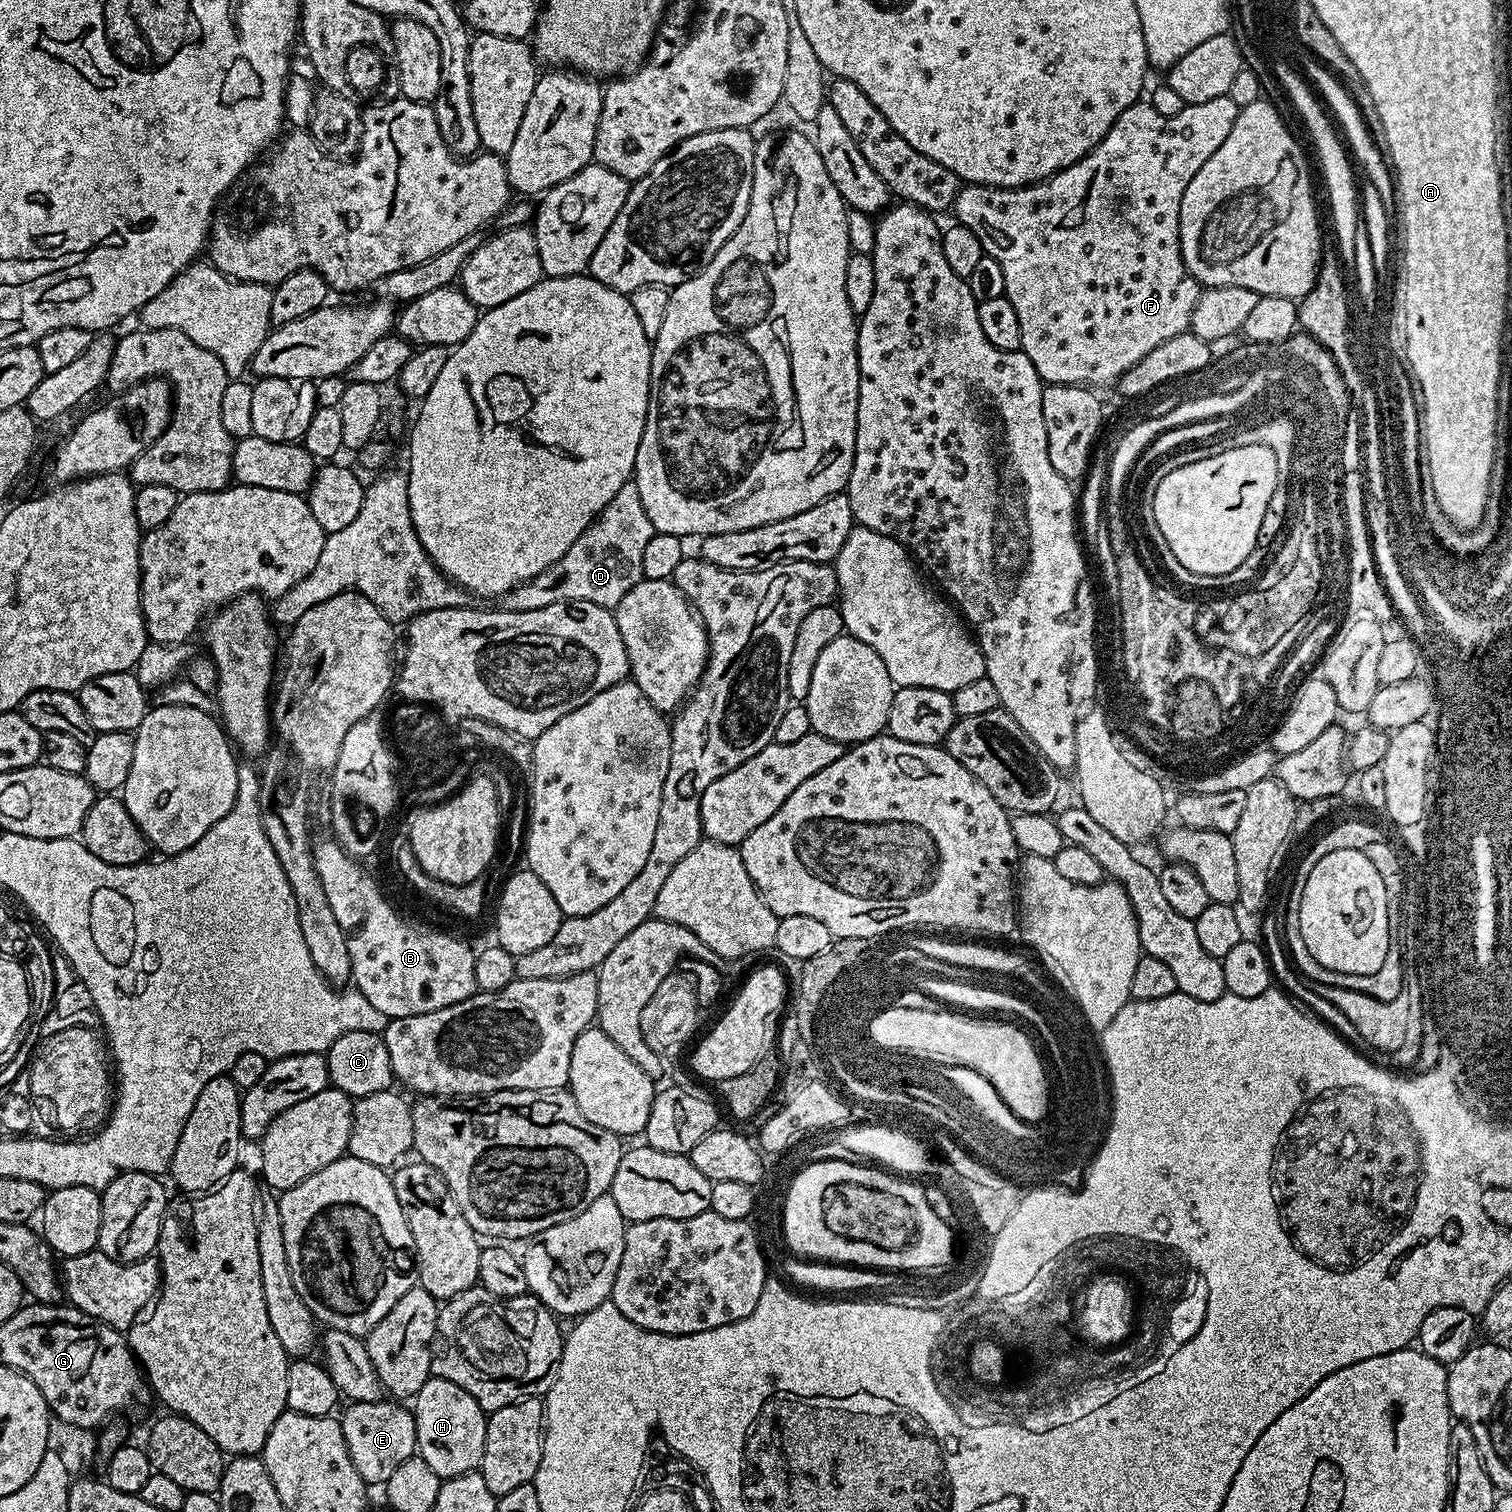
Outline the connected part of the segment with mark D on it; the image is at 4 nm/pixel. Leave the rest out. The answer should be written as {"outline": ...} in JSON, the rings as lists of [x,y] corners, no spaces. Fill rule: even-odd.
{"outline":[[[629,482],[610,498],[610,502],[593,520],[591,526],[580,535],[578,542],[558,558],[542,574],[513,588],[502,597],[502,604],[509,612],[538,610],[554,602],[594,602],[603,608],[614,610],[634,590],[639,580],[644,579],[642,554],[654,535],[650,518],[642,510],[642,497],[635,482]]]}

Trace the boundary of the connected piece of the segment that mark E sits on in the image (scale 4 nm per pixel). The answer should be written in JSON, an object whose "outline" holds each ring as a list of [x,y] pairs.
{"outline":[[[387,1399],[378,1402],[358,1402],[357,1404],[349,1403],[348,1409],[345,1410],[344,1416],[339,1417],[342,1426],[342,1434],[346,1442],[346,1450],[350,1456],[350,1462],[354,1464],[354,1470],[358,1472],[365,1485],[383,1486],[387,1484],[390,1474],[394,1474],[394,1470],[398,1470],[398,1466],[402,1466],[402,1462],[406,1462],[416,1452],[416,1418],[411,1411],[408,1412],[403,1408],[403,1403],[392,1402],[396,1404],[388,1404]]]}

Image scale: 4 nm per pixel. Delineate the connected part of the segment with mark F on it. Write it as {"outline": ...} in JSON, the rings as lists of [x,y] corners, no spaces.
{"outline":[[[1228,95],[1210,98],[1210,102],[1185,104],[1178,114],[1167,116],[1158,114],[1151,103],[1137,102],[1131,104],[1110,126],[1110,130],[1102,138],[1102,142],[1091,148],[1078,162],[1068,168],[1056,172],[1039,184],[1028,184],[1025,188],[991,188],[985,184],[968,184],[961,187],[954,205],[955,219],[966,226],[978,238],[986,256],[994,258],[998,266],[1002,266],[1002,278],[1006,278],[1004,295],[1014,306],[1014,314],[1018,314],[1018,322],[1022,330],[1020,351],[1025,352],[1034,362],[1034,370],[1038,370],[1041,381],[1050,384],[1075,384],[1077,386],[1097,386],[1096,384],[1115,385],[1124,373],[1128,372],[1154,346],[1160,346],[1170,338],[1189,331],[1192,326],[1194,306],[1202,291],[1196,279],[1188,275],[1188,268],[1180,253],[1180,207],[1182,194],[1186,194],[1186,186],[1190,186],[1190,178],[1206,166],[1210,154],[1226,142],[1230,130],[1234,130],[1234,122],[1238,118],[1240,108]]]}

